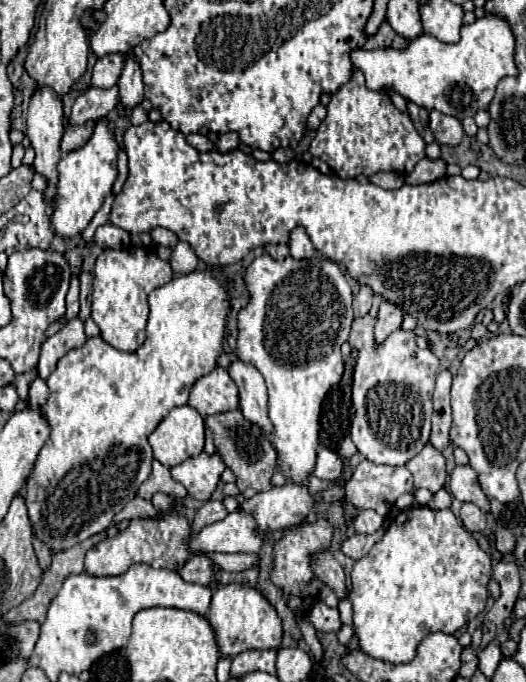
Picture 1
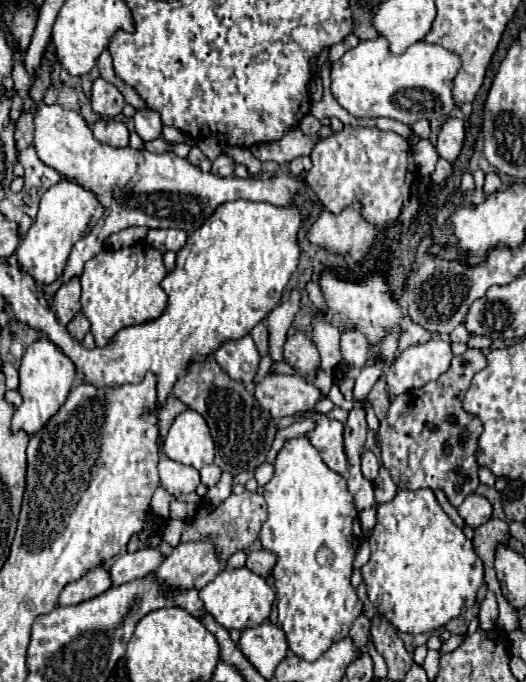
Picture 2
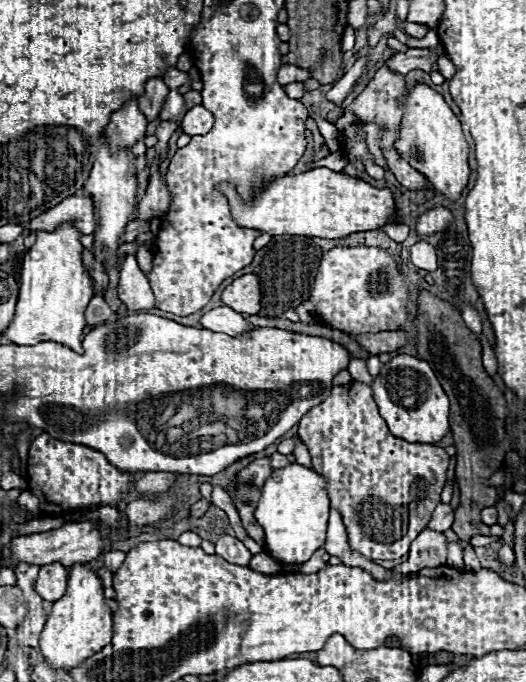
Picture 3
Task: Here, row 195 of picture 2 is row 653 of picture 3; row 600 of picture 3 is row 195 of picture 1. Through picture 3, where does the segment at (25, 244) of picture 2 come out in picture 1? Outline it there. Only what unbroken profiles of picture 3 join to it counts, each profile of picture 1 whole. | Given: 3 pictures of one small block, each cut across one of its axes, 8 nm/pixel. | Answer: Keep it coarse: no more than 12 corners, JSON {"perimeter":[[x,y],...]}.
{"perimeter":[[106,120],[58,162],[56,236],[90,224],[118,176]]}

